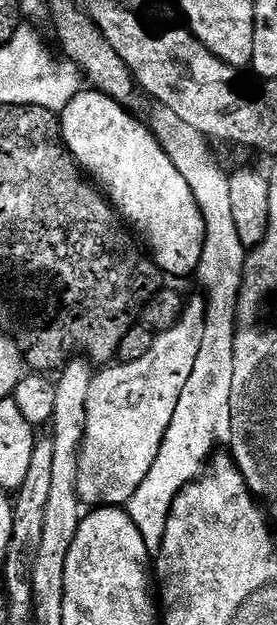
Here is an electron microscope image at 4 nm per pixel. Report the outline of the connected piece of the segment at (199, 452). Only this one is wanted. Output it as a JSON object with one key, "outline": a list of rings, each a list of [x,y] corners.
{"outline":[[[157,105],[156,109],[156,122],[158,126],[154,128],[154,133],[159,138],[161,144],[164,146],[164,151],[170,156],[170,160],[178,172],[182,172],[182,176],[186,176],[186,184],[190,184],[190,192],[194,192],[194,198],[198,204],[202,216],[204,217],[204,248],[202,254],[202,260],[200,261],[200,268],[198,271],[198,279],[204,285],[203,293],[206,295],[206,307],[204,309],[204,319],[206,320],[206,332],[202,332],[202,348],[198,351],[198,360],[194,360],[194,372],[190,372],[190,380],[186,380],[186,388],[182,388],[182,396],[178,396],[178,408],[174,408],[174,420],[170,422],[170,428],[166,432],[166,436],[162,440],[162,448],[158,452],[158,460],[154,460],[154,468],[150,468],[150,472],[146,476],[146,480],[142,482],[138,488],[138,492],[134,492],[134,496],[126,507],[128,514],[134,520],[134,524],[138,528],[138,532],[142,532],[142,540],[146,544],[146,548],[149,552],[159,551],[160,545],[164,540],[164,533],[166,532],[166,526],[168,524],[168,517],[170,516],[170,510],[174,504],[176,497],[183,492],[183,490],[189,486],[191,482],[195,482],[206,469],[206,463],[213,457],[216,445],[220,441],[231,439],[232,436],[232,413],[230,412],[230,392],[234,388],[234,340],[236,339],[236,327],[238,325],[238,311],[240,309],[240,290],[244,287],[244,260],[246,257],[246,251],[242,240],[238,240],[238,231],[234,224],[234,208],[230,204],[230,184],[228,183],[229,175],[224,174],[222,167],[216,163],[216,158],[212,155],[209,139],[204,137],[202,132],[198,132],[198,128],[190,128],[190,124],[186,124],[186,120],[178,120],[178,116],[174,116],[174,112],[170,112],[166,107]]]}

